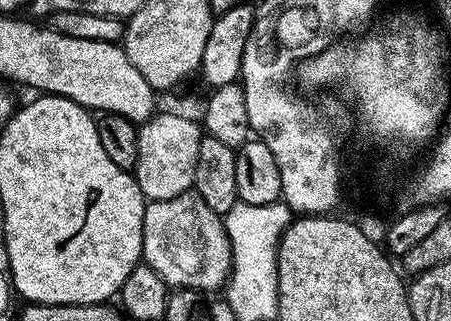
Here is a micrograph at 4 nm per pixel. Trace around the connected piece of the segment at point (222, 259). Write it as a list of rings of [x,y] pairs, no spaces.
[[[196,191],[172,200],[149,202],[145,211],[143,260],[173,290],[221,290],[232,271],[231,242],[223,216],[212,211]]]

